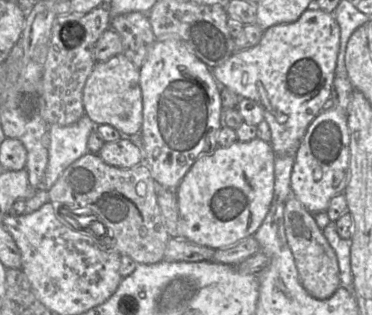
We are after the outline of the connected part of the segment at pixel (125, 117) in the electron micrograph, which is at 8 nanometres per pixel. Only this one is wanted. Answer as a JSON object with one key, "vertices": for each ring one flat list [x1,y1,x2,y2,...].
{"vertices":[[123,54,105,62,97,62,86,80,83,89,85,114,96,124,108,124,122,135,141,133,143,103,140,87,140,72]]}

